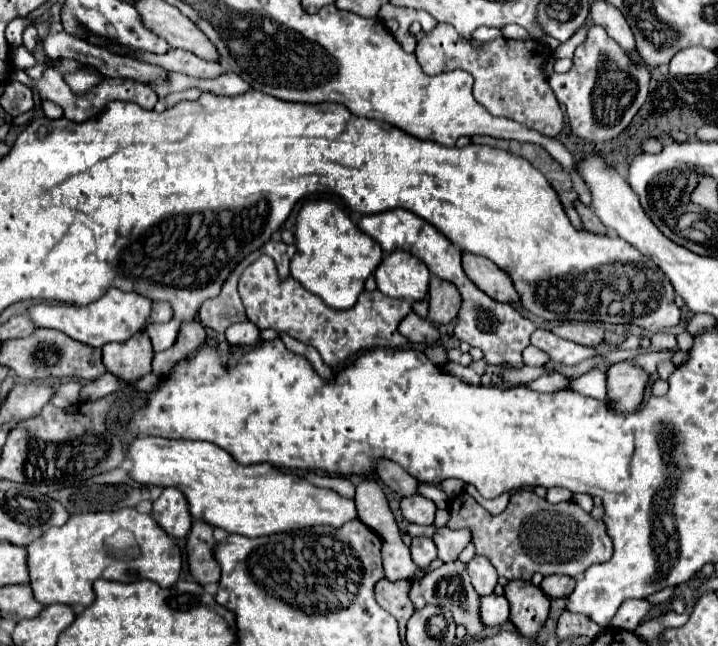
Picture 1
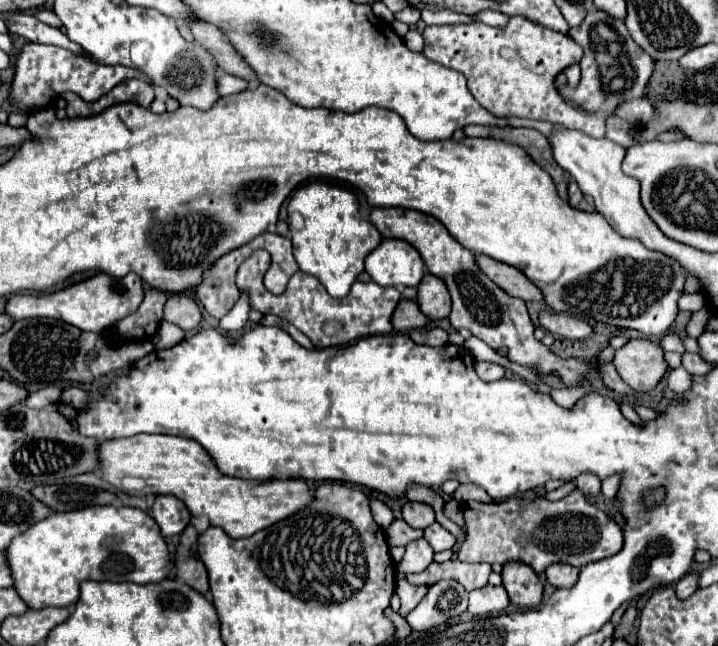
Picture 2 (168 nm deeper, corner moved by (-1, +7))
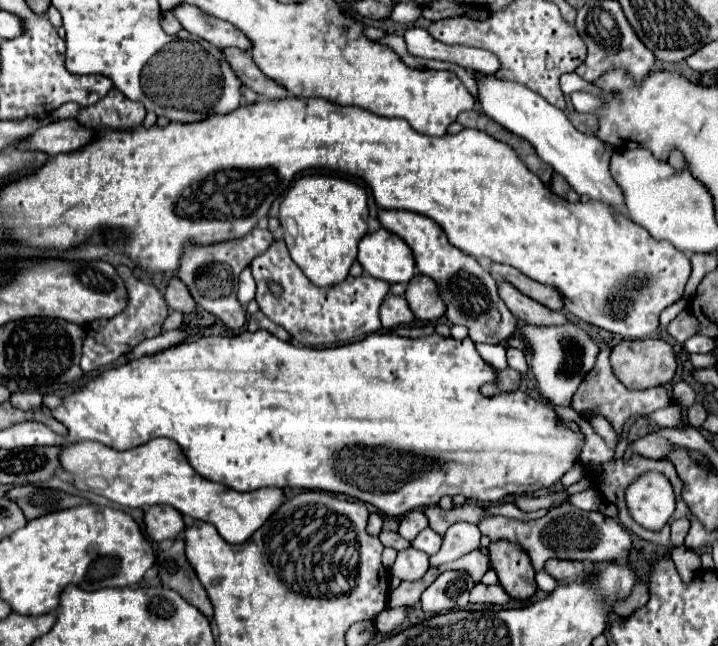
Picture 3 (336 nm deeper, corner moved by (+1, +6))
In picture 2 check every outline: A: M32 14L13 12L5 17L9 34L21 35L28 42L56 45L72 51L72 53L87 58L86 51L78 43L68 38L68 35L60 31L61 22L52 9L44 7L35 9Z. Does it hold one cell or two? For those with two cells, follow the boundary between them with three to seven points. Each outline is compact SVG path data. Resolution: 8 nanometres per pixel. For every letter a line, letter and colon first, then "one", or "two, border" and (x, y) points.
A: two, border (32, 15), (45, 22), (58, 28)

